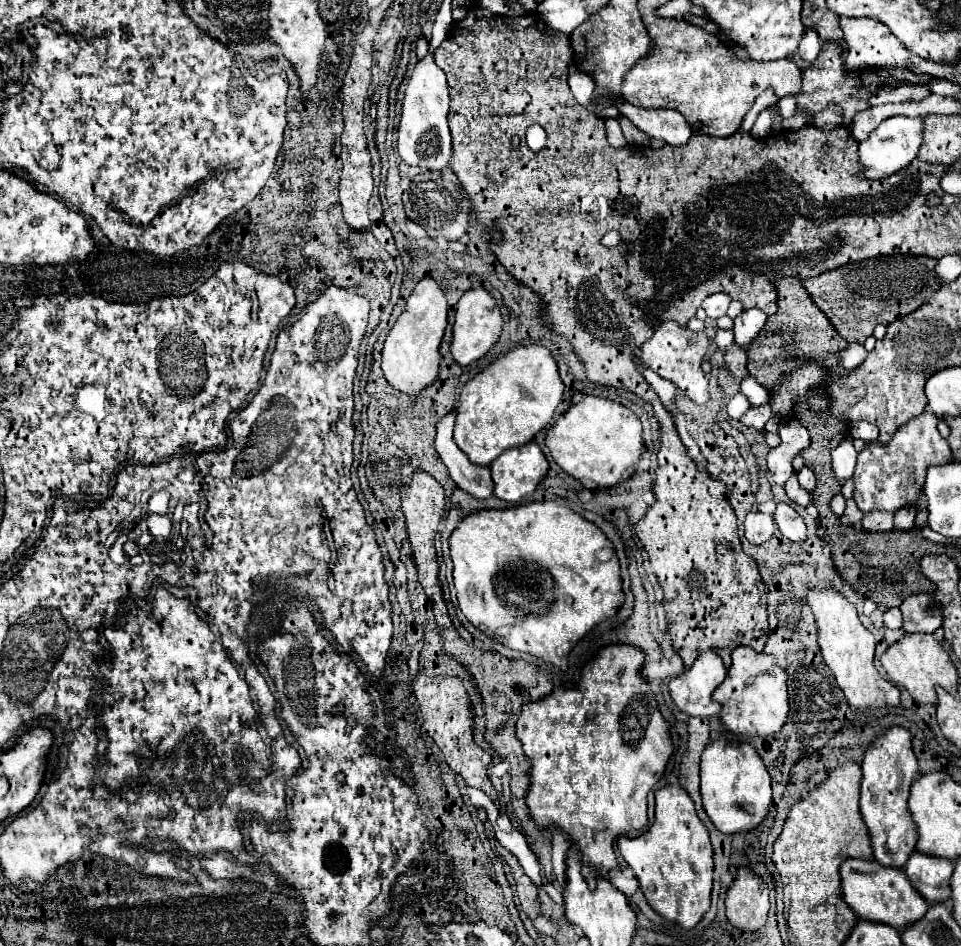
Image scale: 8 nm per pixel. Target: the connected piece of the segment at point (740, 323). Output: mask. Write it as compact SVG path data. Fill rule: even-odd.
M746 310L742 316L734 320L734 344L748 348L764 328L764 322L766 314L762 310Z

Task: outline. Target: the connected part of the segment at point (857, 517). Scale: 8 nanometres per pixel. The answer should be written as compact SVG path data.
M850 498L850 500L846 502L846 512L844 512L844 516L846 516L846 518L852 522L852 524L856 524L856 522L860 522L860 520L862 520L864 512L862 512L862 510L858 510L856 502Z

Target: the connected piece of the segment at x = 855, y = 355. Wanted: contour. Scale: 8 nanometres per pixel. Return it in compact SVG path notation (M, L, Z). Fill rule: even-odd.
M848 344L846 350L842 350L842 364L848 370L856 370L864 360L866 360L868 352L862 344Z

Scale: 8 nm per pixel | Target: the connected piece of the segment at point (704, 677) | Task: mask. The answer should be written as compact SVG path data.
M704 652L698 656L694 666L686 670L686 674L674 678L670 682L670 694L674 704L690 714L690 716L708 716L708 700L712 700L712 692L724 682L728 670L722 664L722 658L712 652Z

